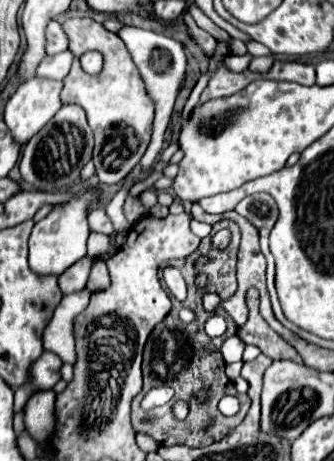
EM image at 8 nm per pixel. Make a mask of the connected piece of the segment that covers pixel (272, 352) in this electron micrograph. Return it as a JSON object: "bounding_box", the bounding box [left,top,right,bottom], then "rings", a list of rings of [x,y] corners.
{"bounding_box":[237,289,303,363],"rings":[[[257,289],[247,291],[247,307],[249,307],[249,321],[243,327],[239,327],[237,337],[247,345],[259,347],[261,353],[265,353],[271,359],[289,359],[295,363],[303,363],[301,355],[279,333],[275,333],[267,325],[267,321],[259,315]]]}

